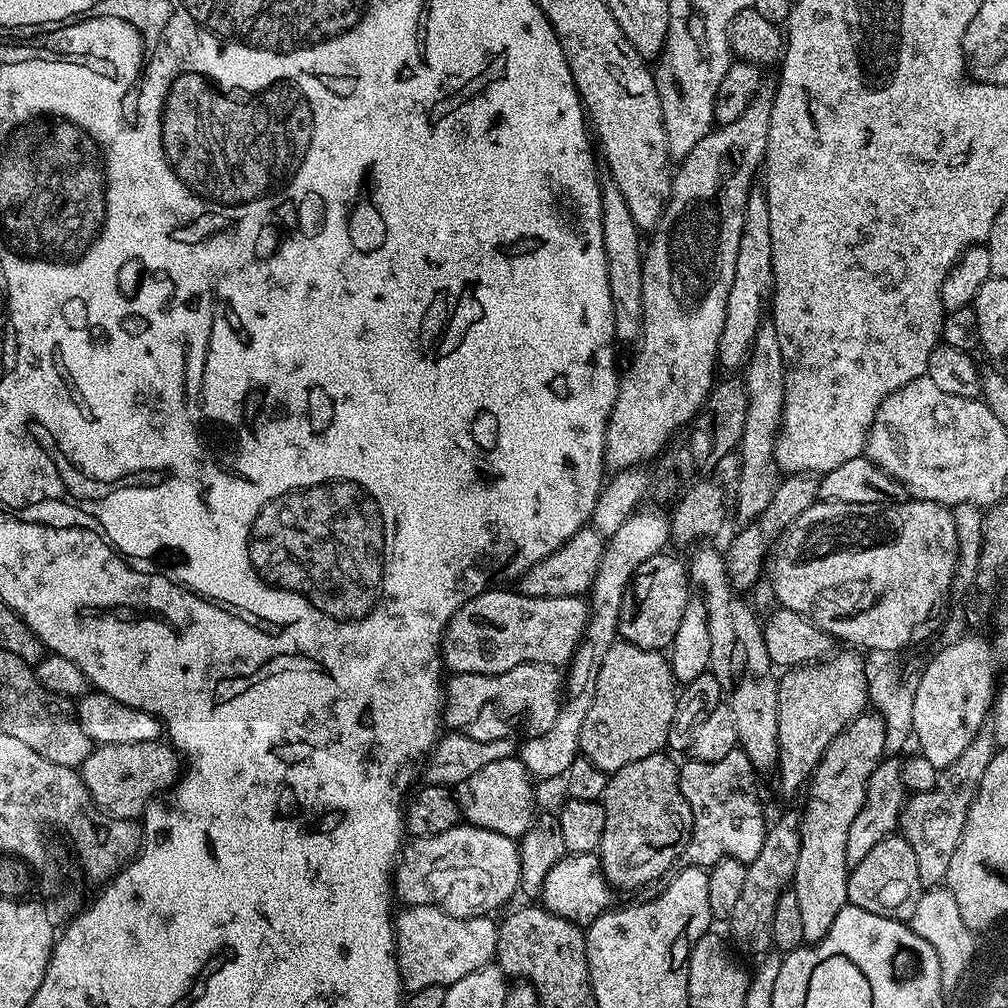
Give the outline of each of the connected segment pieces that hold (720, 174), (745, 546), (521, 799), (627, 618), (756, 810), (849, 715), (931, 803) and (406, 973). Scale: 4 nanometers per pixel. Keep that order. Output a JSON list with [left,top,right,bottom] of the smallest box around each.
[[604,87,773,469],[726,473,820,592],[455,755,538,838],[619,551,690,650],[679,746,766,870],[775,650,869,796],[898,727,997,878],[395,904,498,993]]

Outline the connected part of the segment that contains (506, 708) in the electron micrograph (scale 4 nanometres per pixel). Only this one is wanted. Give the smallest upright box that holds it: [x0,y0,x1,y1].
[442,664,562,734]

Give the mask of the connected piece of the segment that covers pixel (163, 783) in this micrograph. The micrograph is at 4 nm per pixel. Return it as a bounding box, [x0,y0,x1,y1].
[78,740,182,820]

